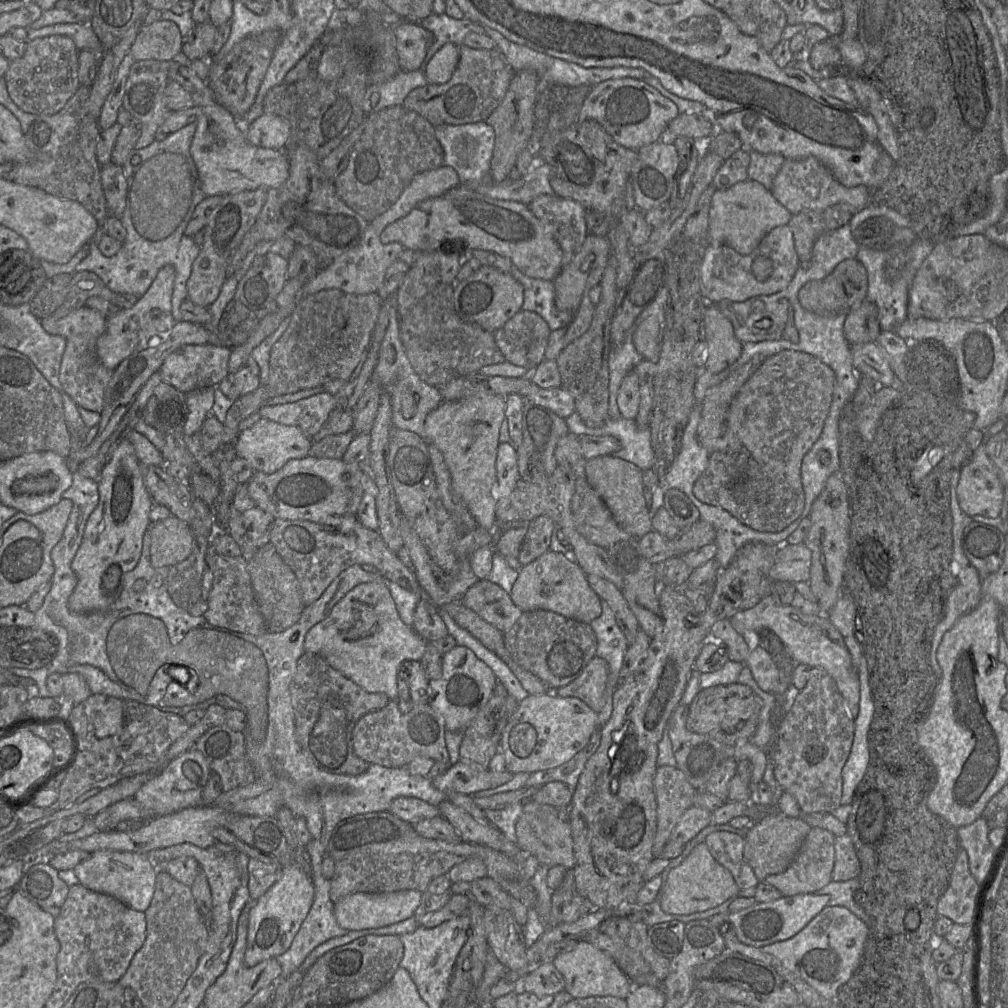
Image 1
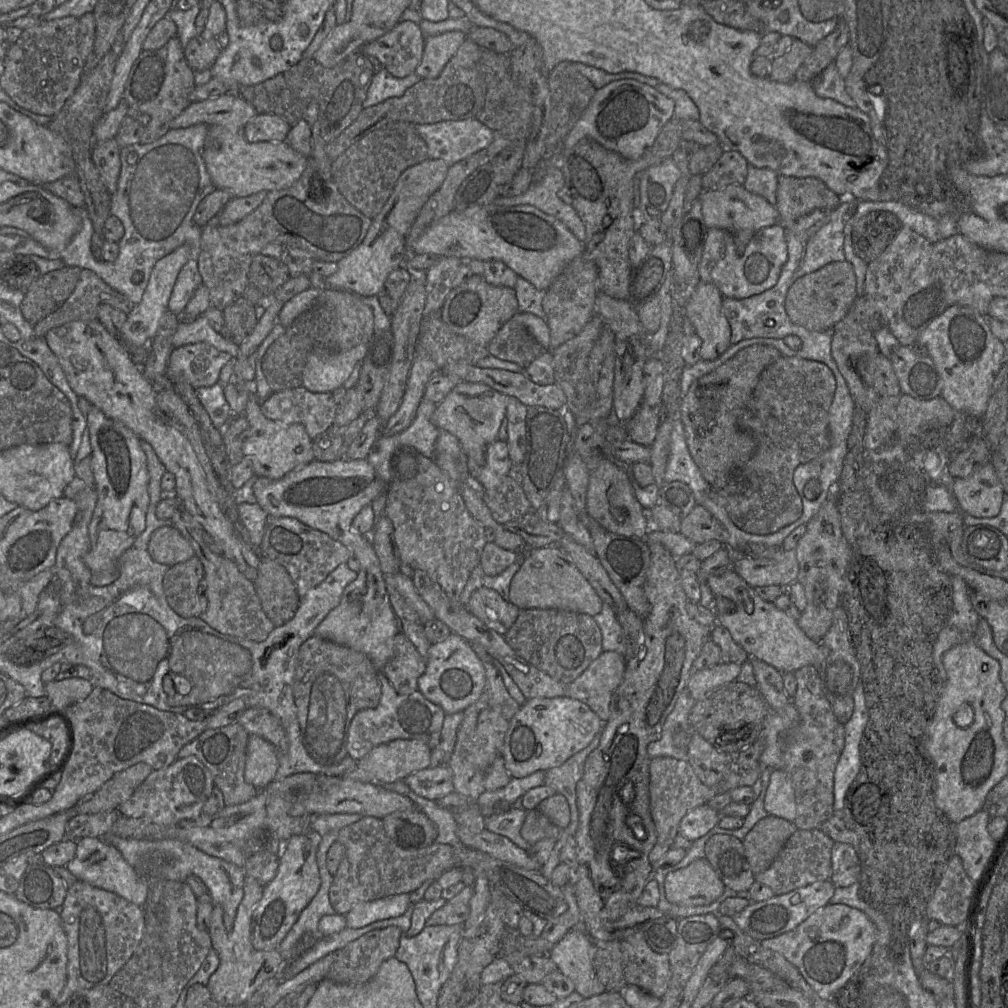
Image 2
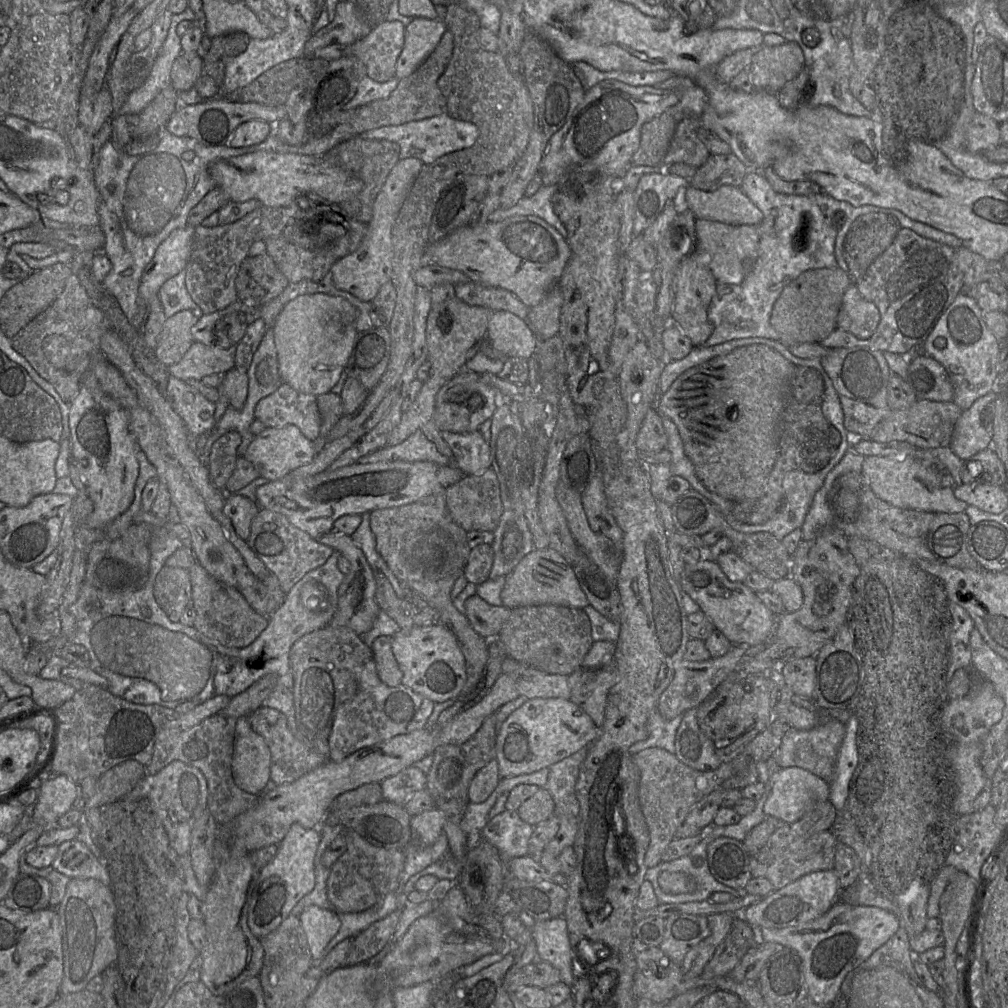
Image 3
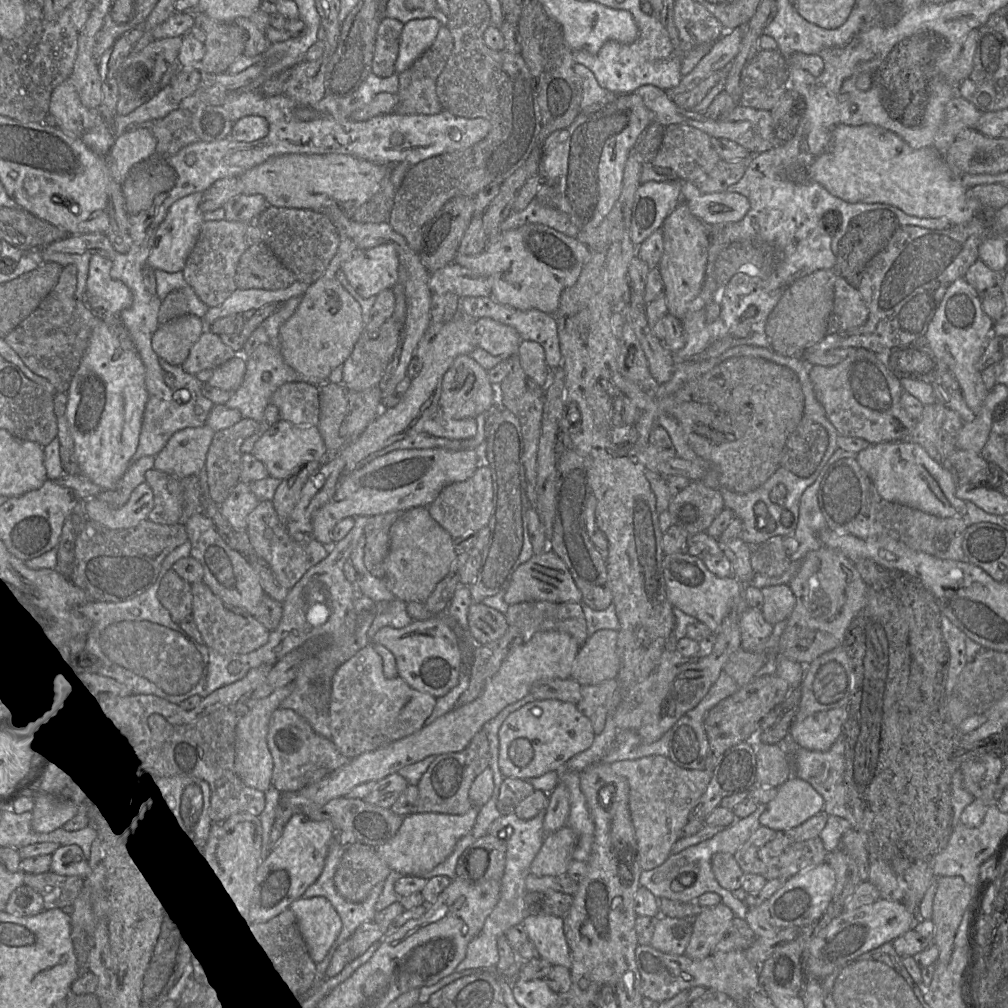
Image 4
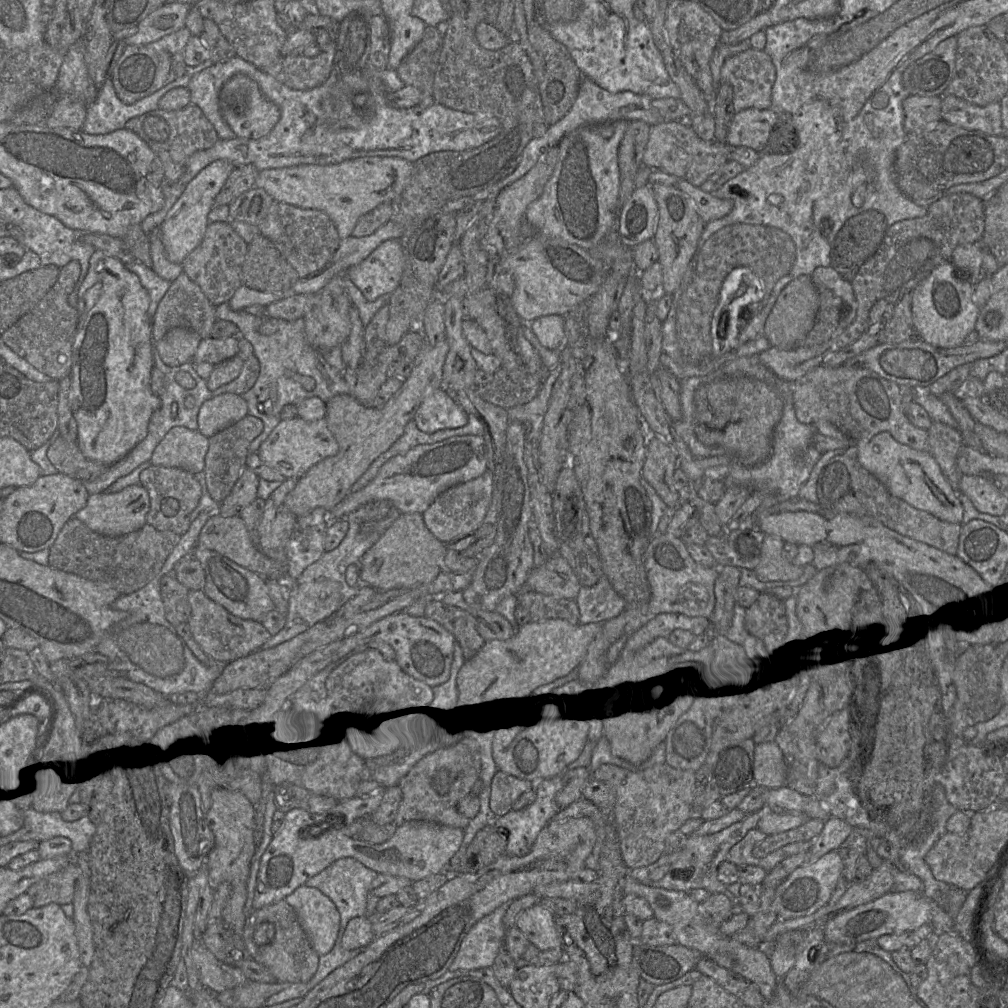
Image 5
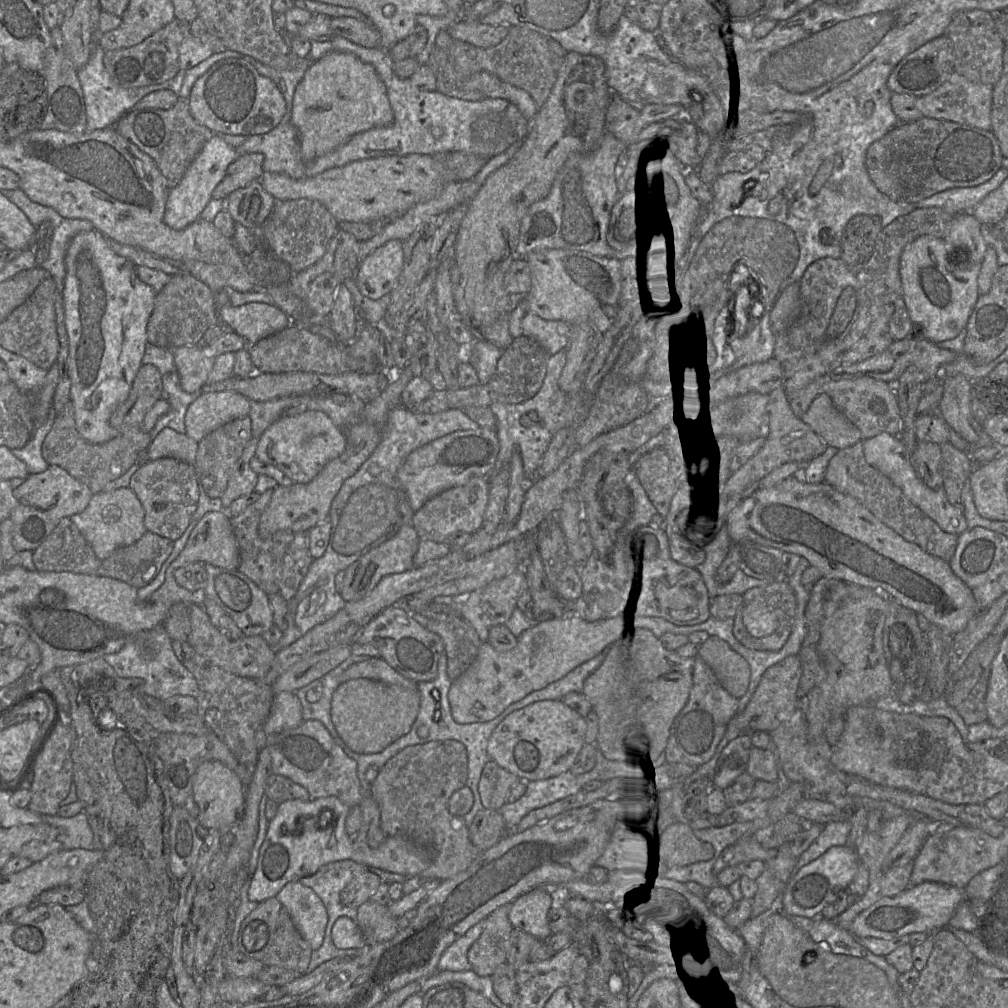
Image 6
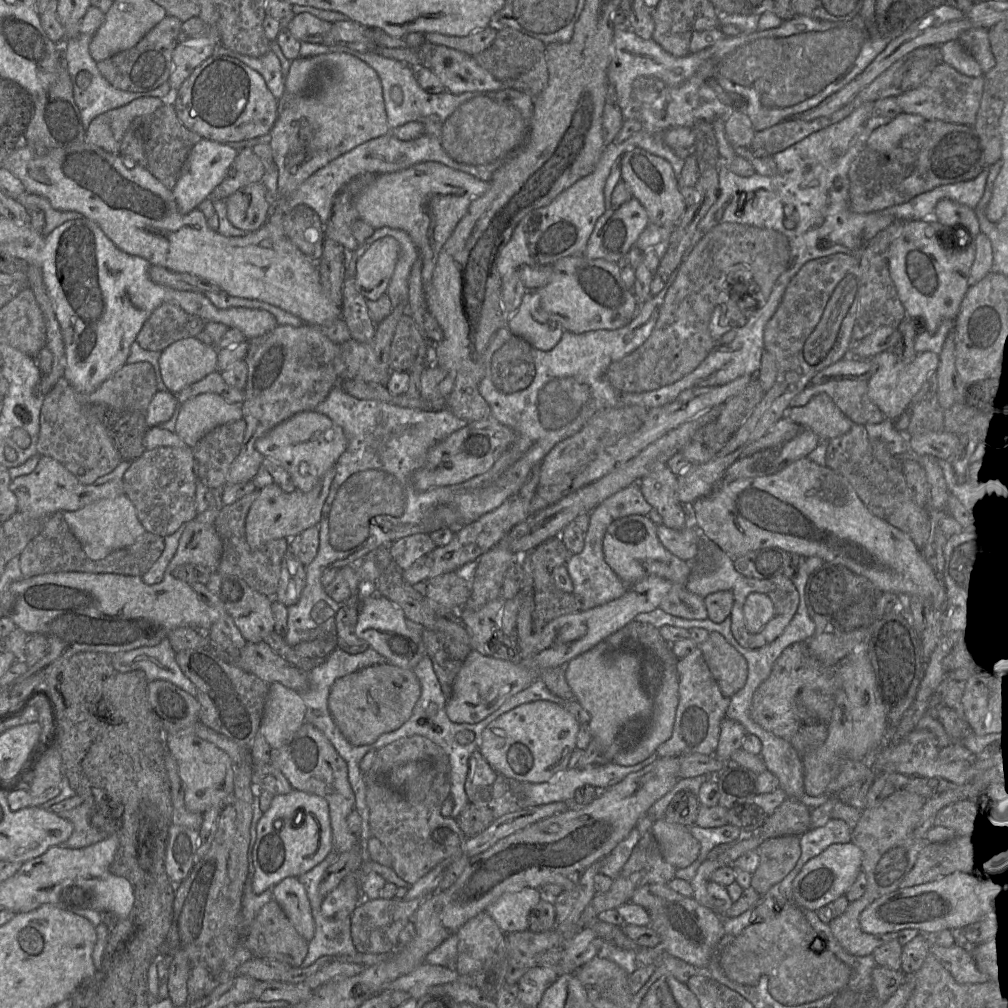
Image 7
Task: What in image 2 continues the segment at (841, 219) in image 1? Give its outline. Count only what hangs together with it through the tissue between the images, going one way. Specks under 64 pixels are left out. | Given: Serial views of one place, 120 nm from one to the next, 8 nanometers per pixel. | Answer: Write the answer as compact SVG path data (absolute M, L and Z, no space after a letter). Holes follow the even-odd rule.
M779 176L775 206L784 228L815 210L834 210L840 203L841 197L819 179Z

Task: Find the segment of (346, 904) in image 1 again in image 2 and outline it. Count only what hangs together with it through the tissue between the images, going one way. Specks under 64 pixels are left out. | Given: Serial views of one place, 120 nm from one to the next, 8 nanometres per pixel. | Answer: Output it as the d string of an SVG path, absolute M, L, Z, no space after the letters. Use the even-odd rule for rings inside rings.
M408 893L361 902L345 914L346 924L349 928L362 928L379 920L401 916L411 905Z

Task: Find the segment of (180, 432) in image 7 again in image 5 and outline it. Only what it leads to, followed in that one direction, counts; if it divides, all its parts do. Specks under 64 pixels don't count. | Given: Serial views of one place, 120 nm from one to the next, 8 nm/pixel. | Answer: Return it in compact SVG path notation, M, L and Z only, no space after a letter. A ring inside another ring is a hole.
M225 393L212 396L199 409L198 430L209 438L236 423L247 414L248 405L241 395Z

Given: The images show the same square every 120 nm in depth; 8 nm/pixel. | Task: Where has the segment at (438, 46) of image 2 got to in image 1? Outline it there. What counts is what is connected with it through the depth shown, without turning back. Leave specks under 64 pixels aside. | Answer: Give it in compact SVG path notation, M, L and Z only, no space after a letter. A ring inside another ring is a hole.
M451 42L444 44L430 59L424 75L429 83L443 84L448 82L459 63L459 47Z

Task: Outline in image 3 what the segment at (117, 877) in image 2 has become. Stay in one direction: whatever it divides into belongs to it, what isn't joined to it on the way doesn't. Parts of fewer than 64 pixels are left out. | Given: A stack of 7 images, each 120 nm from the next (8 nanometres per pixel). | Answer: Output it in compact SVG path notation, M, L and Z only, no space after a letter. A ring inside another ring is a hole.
M73 839L59 845L51 866L71 879L92 878L110 886L107 868L80 840Z

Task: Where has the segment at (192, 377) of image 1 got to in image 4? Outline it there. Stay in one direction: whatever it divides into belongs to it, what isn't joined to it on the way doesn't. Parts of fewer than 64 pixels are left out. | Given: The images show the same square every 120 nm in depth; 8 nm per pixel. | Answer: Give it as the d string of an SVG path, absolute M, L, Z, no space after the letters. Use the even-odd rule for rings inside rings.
M205 330L192 347L182 368L185 372L196 375L205 369L216 369L235 355L234 350L227 346L219 335Z

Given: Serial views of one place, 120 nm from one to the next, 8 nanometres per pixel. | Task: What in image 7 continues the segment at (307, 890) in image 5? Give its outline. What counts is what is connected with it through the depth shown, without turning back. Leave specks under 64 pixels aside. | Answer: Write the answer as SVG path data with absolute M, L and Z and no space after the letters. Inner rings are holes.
M298 877L284 878L272 889L274 899L279 903L296 931L308 942L315 934L315 920L305 886Z

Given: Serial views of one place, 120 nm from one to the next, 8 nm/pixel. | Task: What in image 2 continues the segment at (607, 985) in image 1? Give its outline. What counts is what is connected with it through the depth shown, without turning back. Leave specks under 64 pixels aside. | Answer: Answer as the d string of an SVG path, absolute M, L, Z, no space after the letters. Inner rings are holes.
M573 928L551 947L547 956L556 969L572 981L574 991L589 998L606 992L594 970L595 954L596 945L588 934Z

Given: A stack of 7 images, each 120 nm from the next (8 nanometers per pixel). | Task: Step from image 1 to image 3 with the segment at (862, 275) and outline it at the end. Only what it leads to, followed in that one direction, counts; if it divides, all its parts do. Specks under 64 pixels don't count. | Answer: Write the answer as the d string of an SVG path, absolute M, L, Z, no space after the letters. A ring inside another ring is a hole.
M839 267L809 270L788 284L775 302L770 316L770 324L780 336L779 342L790 348L799 343L820 343L828 337L837 328L843 295L851 284L849 274Z

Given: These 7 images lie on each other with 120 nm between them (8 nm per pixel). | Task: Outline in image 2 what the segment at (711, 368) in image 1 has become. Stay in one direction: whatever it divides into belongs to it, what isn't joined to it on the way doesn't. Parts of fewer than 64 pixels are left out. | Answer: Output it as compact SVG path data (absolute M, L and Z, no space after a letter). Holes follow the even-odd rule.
M699 281L686 303L686 315L701 340L700 357L715 360L732 344L731 328L721 310L723 296L712 283Z

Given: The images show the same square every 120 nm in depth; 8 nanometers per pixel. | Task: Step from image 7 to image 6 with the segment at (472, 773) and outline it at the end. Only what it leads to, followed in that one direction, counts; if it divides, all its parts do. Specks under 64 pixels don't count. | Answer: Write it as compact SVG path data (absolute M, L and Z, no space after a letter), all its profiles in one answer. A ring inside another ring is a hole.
M488 761L483 767L477 786L483 809L498 811L507 803L511 788L520 778L500 767L494 761Z

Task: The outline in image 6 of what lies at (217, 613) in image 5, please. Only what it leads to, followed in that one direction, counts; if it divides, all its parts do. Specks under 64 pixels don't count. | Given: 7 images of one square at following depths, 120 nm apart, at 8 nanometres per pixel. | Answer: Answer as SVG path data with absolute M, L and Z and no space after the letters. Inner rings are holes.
M200 603L189 604L189 615L191 632L188 642L197 653L225 671L243 677L263 679L270 670L275 659L276 650L268 645L261 635L244 635L239 639L231 639L225 636L212 624L203 605Z

